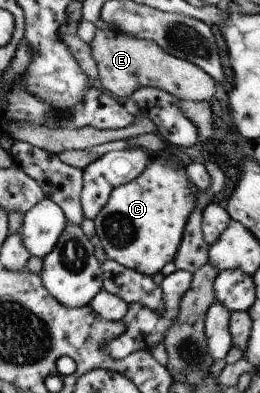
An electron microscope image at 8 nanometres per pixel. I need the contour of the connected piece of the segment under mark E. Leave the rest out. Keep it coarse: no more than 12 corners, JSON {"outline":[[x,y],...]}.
{"outline":[[98,21],[89,45],[115,98],[142,87],[209,102],[215,79]]}

